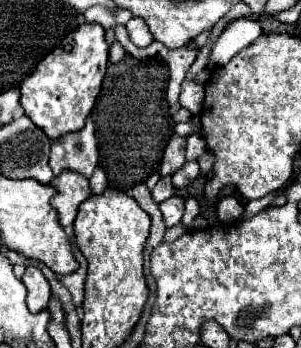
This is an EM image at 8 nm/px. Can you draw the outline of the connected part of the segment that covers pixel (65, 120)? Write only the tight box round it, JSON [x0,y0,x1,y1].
[21,25,109,139]

